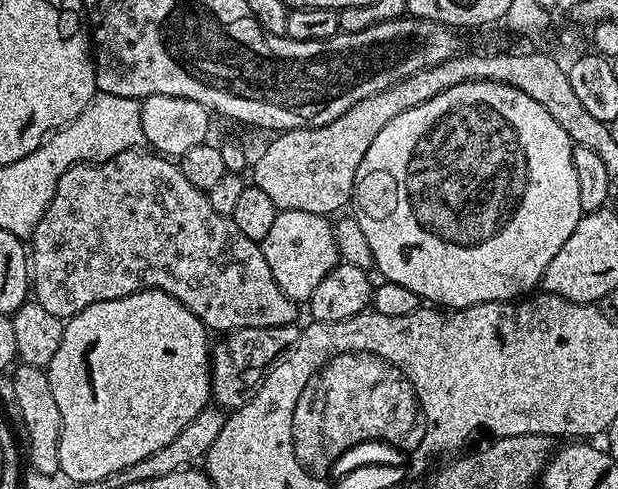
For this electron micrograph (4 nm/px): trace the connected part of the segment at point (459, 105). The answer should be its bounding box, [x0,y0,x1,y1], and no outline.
[352,81,582,311]

